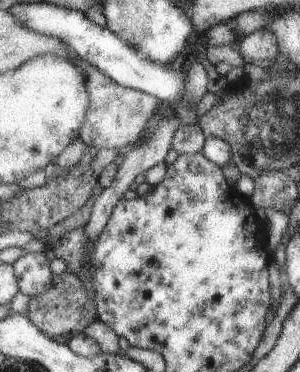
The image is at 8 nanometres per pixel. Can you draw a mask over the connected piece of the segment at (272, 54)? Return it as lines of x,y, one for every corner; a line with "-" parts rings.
260,29
236,43
246,63
268,65
281,59
276,35
268,29

